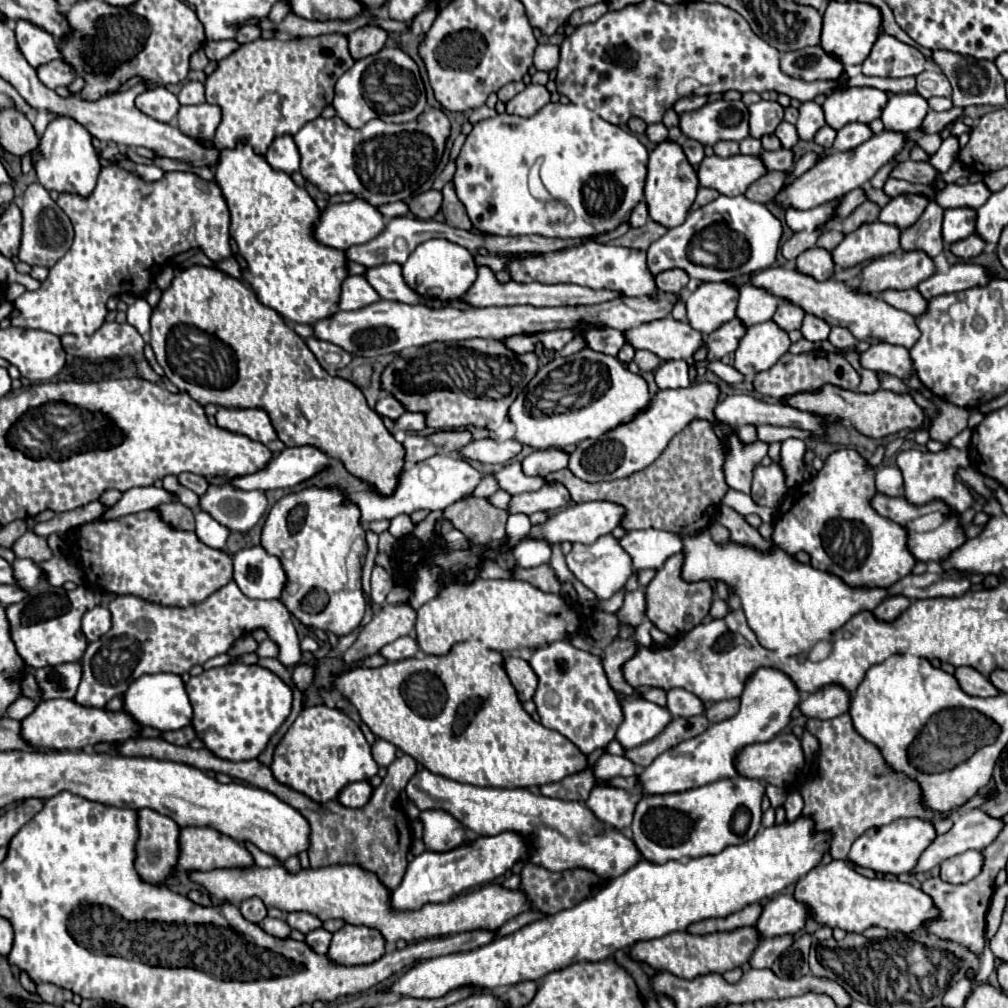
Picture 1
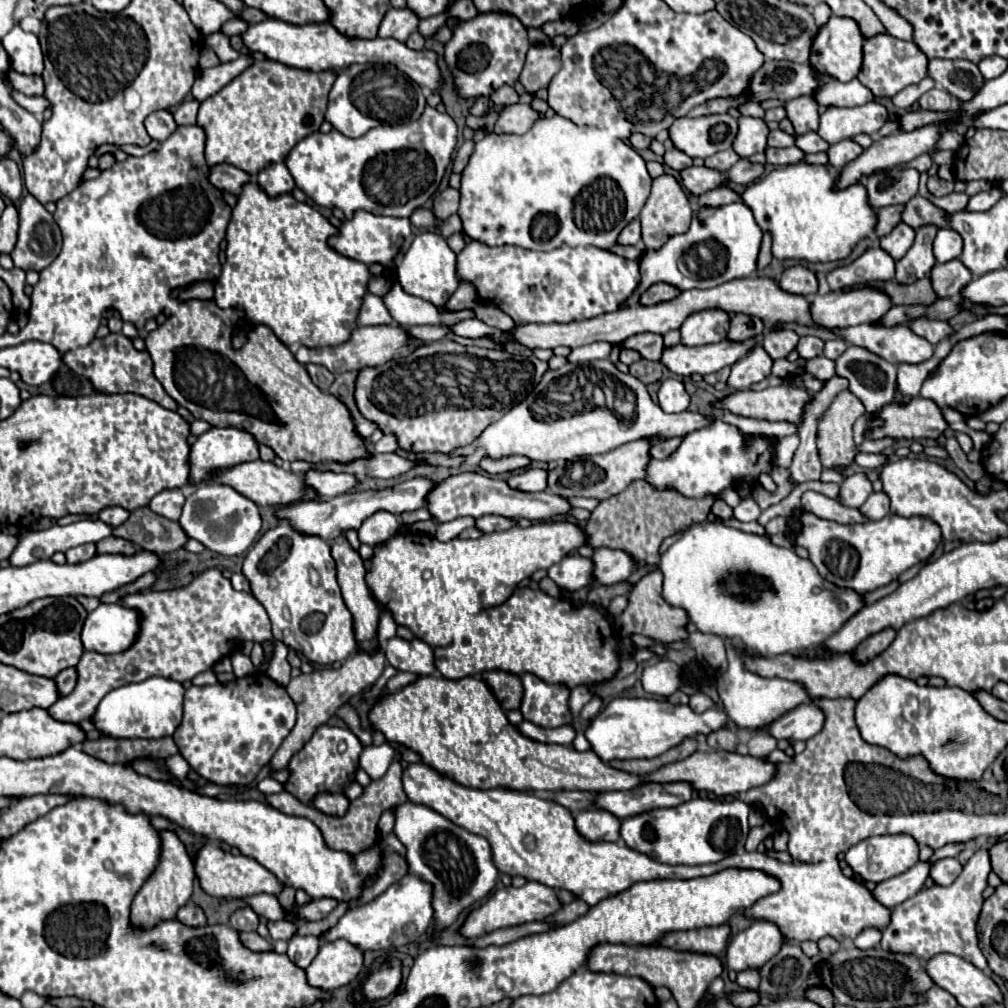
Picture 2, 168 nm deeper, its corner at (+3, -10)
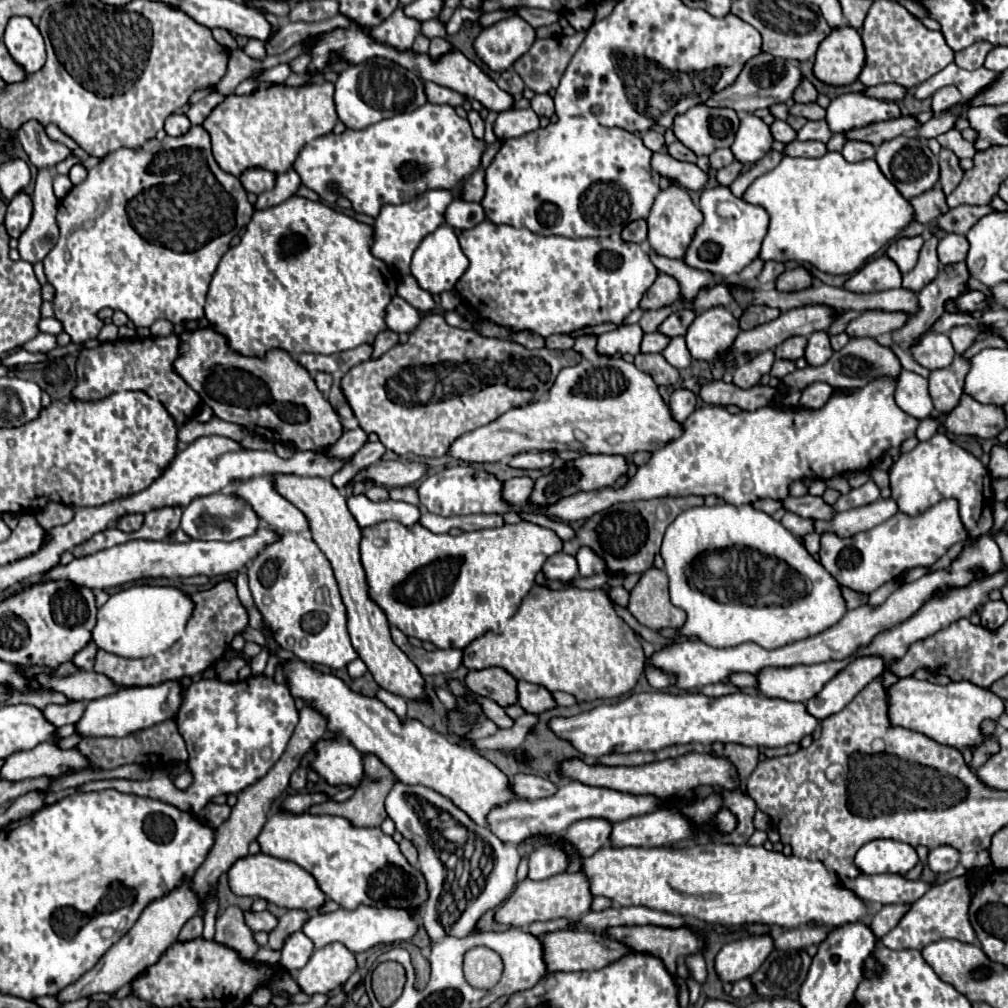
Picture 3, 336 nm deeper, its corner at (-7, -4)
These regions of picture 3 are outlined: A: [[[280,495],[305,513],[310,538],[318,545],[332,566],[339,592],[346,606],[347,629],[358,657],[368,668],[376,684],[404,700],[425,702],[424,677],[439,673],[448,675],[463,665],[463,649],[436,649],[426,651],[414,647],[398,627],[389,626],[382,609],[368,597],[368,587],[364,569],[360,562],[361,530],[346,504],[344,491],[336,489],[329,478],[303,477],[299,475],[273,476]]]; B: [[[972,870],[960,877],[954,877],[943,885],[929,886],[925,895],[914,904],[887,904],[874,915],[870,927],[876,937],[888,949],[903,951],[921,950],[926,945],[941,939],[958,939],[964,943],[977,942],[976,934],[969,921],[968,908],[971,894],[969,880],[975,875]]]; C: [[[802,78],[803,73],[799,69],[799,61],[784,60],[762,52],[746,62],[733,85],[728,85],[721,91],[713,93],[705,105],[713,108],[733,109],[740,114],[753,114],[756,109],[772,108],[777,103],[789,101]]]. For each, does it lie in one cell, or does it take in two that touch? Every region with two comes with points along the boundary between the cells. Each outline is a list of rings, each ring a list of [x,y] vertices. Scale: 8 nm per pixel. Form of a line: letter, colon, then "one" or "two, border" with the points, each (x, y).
A: two, border (389, 626), (389, 633), (393, 642), (423, 677)
B: two, border (911, 904), (897, 924), (880, 939)
C: one

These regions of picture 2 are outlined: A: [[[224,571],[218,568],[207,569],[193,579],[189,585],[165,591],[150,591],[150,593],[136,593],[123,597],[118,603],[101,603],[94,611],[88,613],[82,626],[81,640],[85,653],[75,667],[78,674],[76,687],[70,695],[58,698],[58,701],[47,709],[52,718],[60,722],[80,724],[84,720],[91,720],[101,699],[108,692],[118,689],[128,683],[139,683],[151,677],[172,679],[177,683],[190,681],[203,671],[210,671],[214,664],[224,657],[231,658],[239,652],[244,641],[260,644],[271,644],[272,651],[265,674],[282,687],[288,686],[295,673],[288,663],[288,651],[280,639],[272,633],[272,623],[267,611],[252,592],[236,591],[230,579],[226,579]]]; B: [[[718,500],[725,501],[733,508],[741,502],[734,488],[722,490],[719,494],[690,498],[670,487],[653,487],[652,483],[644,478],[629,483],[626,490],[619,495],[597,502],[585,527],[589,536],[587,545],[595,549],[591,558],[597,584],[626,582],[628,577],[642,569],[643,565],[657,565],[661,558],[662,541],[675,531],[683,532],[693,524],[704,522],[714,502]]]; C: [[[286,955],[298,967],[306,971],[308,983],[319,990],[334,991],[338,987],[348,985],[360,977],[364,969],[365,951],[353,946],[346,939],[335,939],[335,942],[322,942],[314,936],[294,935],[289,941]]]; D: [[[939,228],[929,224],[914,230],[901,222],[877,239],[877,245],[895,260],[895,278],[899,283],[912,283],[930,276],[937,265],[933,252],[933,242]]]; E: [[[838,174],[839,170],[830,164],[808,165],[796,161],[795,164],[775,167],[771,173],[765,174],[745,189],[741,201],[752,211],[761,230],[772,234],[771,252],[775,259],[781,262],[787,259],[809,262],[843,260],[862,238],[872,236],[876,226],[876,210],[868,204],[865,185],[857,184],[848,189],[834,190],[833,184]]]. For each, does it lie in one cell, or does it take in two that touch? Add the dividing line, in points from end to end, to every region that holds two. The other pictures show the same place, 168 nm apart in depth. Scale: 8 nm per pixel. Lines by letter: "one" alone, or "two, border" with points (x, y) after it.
A: two, border (118, 602), (138, 613), (139, 625), (135, 641), (126, 649), (115, 653), (85, 651)
B: two, border (595, 549), (600, 546), (620, 548), (643, 564)
C: two, border (322, 942), (314, 956), (305, 970)
D: two, border (915, 230), (913, 242), (903, 255), (895, 260)
E: one

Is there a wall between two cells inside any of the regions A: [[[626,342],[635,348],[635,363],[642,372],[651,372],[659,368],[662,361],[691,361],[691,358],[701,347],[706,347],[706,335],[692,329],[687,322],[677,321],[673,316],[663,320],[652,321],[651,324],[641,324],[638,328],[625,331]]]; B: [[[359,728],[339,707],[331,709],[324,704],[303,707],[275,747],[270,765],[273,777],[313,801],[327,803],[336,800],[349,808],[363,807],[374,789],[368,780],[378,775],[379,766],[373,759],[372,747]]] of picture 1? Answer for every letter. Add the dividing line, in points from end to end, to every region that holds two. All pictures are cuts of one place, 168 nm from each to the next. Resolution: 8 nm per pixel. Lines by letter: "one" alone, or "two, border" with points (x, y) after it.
A: two, border (636, 350), (640, 348), (650, 350), (662, 360)
B: two, border (367, 781), (349, 782), (336, 795), (336, 800)

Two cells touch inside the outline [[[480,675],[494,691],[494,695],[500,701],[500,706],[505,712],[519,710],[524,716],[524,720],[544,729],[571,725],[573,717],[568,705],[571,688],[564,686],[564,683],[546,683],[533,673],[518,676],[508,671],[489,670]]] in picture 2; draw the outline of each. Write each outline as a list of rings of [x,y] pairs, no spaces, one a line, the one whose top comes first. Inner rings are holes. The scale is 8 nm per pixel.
[[[499,670],[484,671],[480,675],[485,683],[488,683],[490,689],[494,691],[494,695],[500,701],[500,706],[505,712],[520,709],[522,696],[524,695],[521,676]]]
[[[533,673],[521,675],[521,683],[524,695],[519,711],[524,720],[544,729],[571,725],[570,687],[564,683],[546,683]]]

